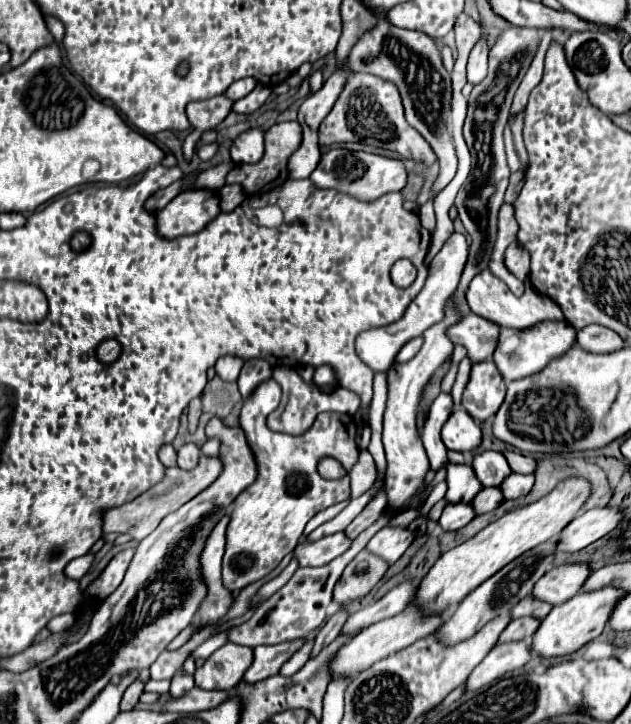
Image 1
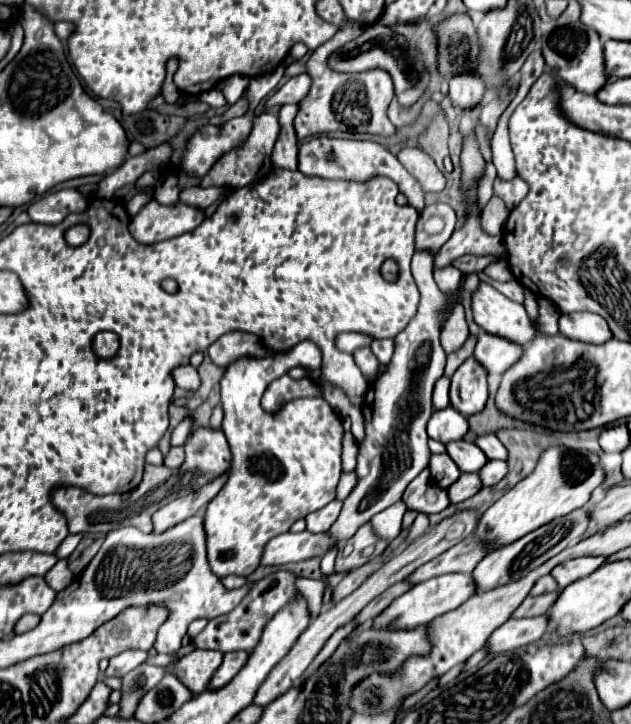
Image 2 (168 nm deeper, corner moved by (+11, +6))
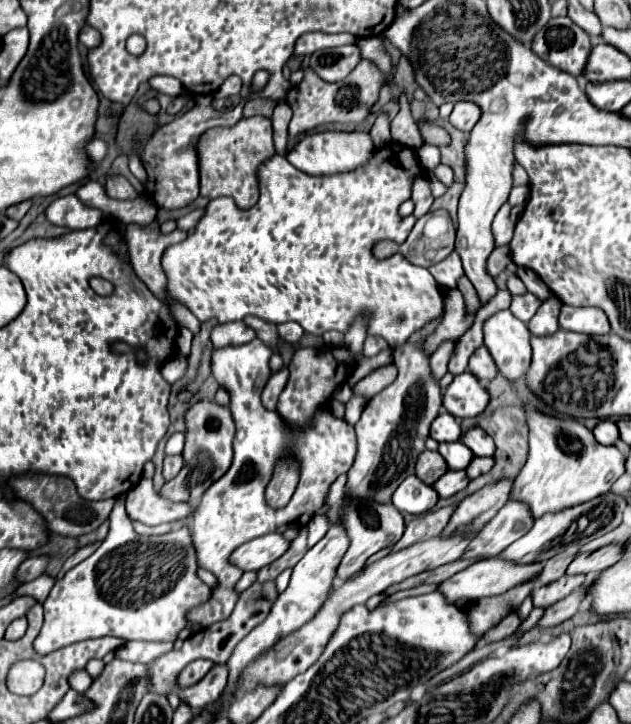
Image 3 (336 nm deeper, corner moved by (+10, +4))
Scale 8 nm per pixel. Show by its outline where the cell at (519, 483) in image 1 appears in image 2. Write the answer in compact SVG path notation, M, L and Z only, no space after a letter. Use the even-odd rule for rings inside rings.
M488 461L486 467L482 467L478 475L480 475L482 485L494 485L506 475L506 471L508 471L506 461Z

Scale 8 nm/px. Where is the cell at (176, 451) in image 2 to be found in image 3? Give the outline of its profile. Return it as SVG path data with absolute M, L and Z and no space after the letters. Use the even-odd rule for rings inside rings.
M171 455L171 457L165 457L165 465L163 465L163 477L165 481L173 479L183 467L183 457L181 455Z

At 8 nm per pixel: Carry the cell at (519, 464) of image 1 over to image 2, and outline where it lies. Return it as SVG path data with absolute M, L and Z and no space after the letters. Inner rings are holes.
M480 435L480 437L476 437L476 441L474 441L482 451L484 451L484 455L488 457L488 459L502 459L502 461L506 461L506 457L508 457L508 453L506 453L506 449L504 449L504 445L498 441L498 437L496 435Z

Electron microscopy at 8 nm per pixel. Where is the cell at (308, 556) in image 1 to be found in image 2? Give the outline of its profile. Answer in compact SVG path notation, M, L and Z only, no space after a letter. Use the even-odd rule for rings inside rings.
M310 531L302 533L284 533L270 539L264 545L264 555L260 557L260 565L284 565L294 561L304 561L310 557L322 557L328 551L330 539L326 533L314 535Z

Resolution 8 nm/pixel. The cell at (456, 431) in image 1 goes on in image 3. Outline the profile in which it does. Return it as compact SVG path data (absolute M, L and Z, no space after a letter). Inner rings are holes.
M447 411L439 413L437 419L431 423L431 439L435 439L437 443L459 441L459 437L461 437L461 427L451 413Z

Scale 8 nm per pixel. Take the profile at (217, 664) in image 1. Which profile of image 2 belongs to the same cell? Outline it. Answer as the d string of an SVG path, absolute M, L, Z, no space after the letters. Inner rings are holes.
M196 649L192 653L188 653L182 663L180 663L180 673L176 673L176 677L180 677L192 695L198 695L200 691L208 689L208 683L212 679L212 675L216 673L216 669L222 663L222 653L220 651L202 651Z

